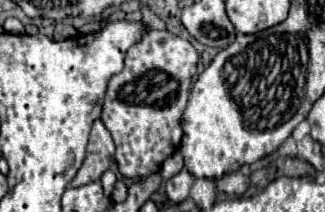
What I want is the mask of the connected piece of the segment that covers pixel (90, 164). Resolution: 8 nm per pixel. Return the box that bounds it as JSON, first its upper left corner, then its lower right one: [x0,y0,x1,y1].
[69,119,115,187]

